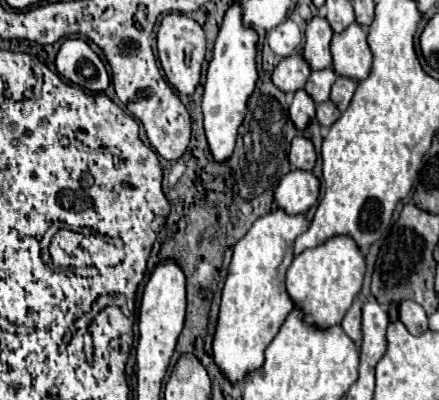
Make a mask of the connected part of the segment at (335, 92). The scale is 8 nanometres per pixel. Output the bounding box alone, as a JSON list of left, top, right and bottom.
[332,76,356,112]

